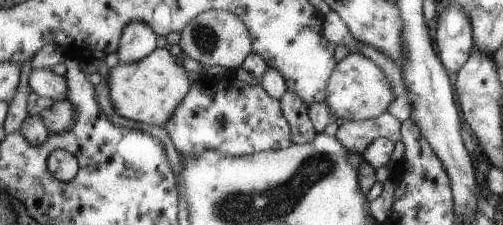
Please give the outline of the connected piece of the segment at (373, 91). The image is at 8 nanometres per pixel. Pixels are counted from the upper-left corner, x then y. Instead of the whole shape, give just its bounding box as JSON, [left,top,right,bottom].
[324,52,396,123]

